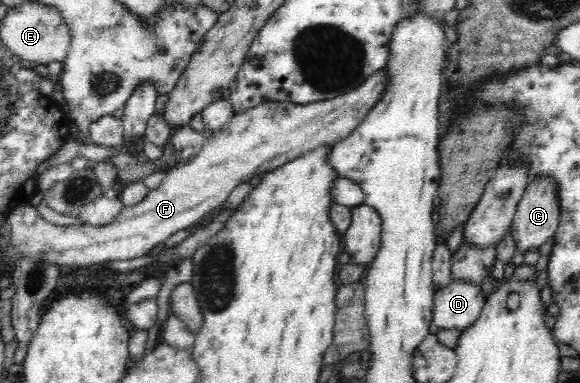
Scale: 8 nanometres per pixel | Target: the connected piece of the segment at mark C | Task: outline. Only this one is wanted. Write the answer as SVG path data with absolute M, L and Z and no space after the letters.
M549 175L537 177L528 181L525 192L517 205L510 234L515 241L515 250L520 250L523 254L528 250L538 249L549 238L553 238L559 227L559 187L553 177Z

